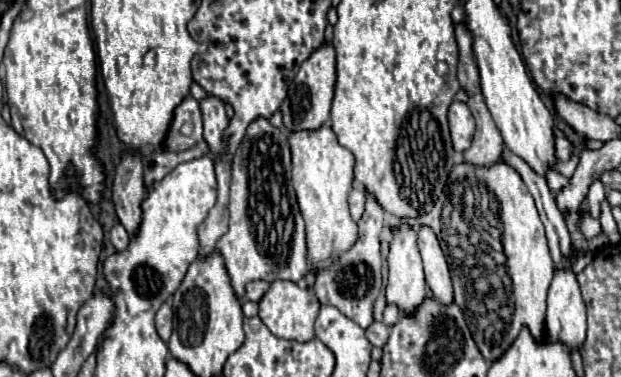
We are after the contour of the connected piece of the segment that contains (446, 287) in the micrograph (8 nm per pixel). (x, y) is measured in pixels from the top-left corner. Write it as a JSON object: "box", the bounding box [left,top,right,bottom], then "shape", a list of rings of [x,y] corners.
{"box":[418,228,454,306],"shape":[[[422,228],[418,232],[418,250],[422,254],[426,282],[432,298],[436,298],[436,302],[444,306],[450,306],[454,298],[452,298],[452,280],[450,280],[448,264],[440,250],[436,234],[430,228]]]}

